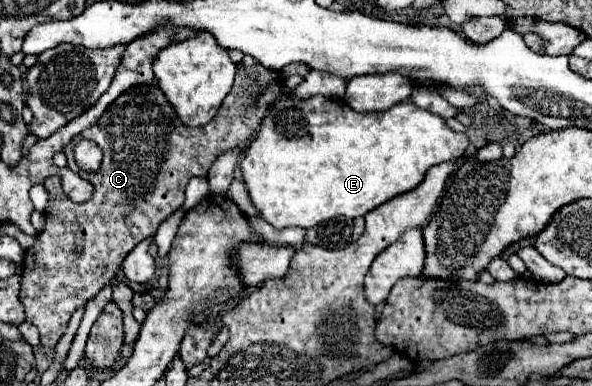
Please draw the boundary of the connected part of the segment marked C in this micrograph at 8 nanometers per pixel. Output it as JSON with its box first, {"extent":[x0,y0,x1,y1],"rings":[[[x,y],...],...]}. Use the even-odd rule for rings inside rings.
{"extent":[19,55,283,349],"rings":[[[245,55],[243,61],[237,65],[235,81],[245,81],[245,85],[249,85],[249,87],[241,87],[241,89],[231,91],[223,99],[217,115],[203,127],[187,127],[179,119],[173,105],[167,101],[165,93],[161,91],[161,87],[157,83],[135,85],[133,89],[141,89],[141,93],[125,91],[123,95],[119,95],[105,109],[105,113],[99,117],[99,121],[95,125],[91,125],[83,133],[75,135],[63,147],[63,151],[67,155],[67,167],[71,171],[75,171],[77,175],[85,177],[87,181],[91,181],[95,187],[95,193],[85,203],[73,203],[63,193],[57,175],[45,179],[45,189],[51,195],[49,205],[45,209],[47,223],[45,223],[45,229],[37,235],[37,243],[25,251],[23,273],[21,273],[23,279],[21,279],[21,293],[19,293],[19,301],[25,307],[25,321],[39,329],[43,347],[53,349],[57,345],[57,341],[61,339],[61,335],[65,333],[65,329],[69,325],[71,315],[79,307],[83,307],[93,295],[97,295],[99,289],[115,277],[115,271],[121,267],[125,255],[135,245],[139,245],[147,237],[153,237],[157,233],[157,227],[169,215],[173,215],[173,211],[177,211],[183,205],[185,187],[187,187],[191,177],[207,177],[211,163],[219,155],[223,155],[225,151],[239,151],[239,153],[245,151],[247,141],[257,131],[257,123],[261,121],[261,115],[265,115],[265,107],[283,89],[283,77],[281,77],[281,85],[279,85],[279,77],[281,77],[279,71],[267,69],[257,59]],[[81,139],[95,141],[103,149],[103,163],[93,173],[83,171],[75,163],[73,149]]]}

